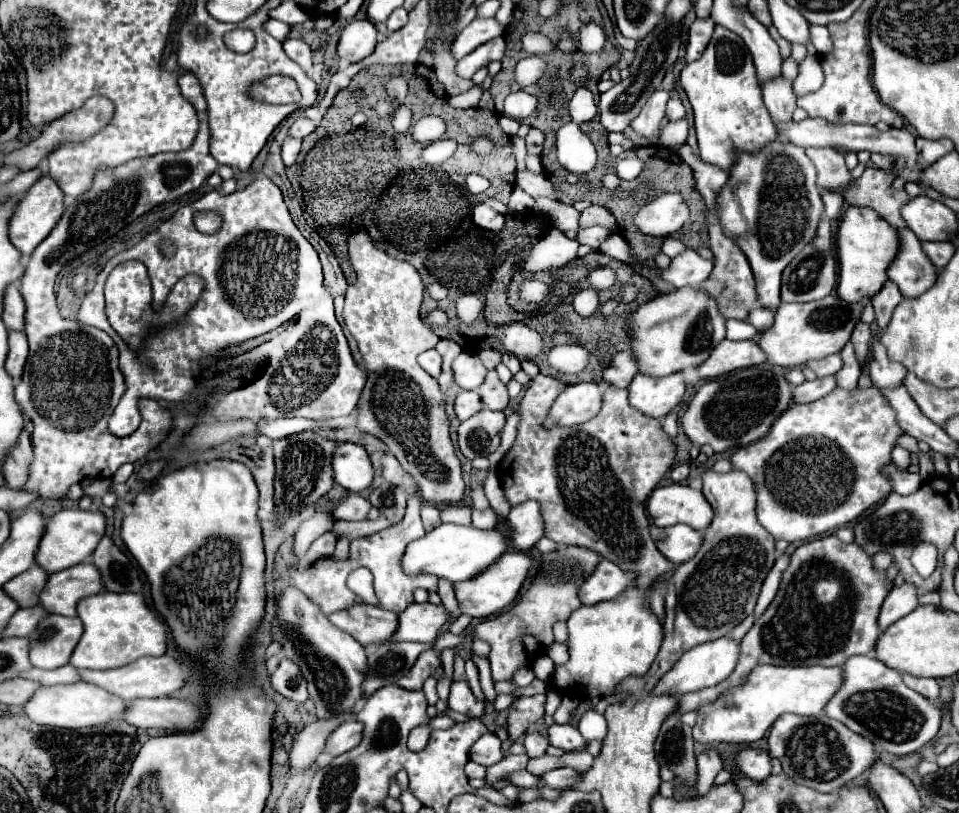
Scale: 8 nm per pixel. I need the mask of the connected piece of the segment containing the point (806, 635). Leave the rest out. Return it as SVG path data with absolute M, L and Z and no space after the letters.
M824 535L820 539L802 543L790 559L790 567L784 571L780 589L774 597L774 601L768 605L762 617L758 617L752 625L752 629L746 633L746 637L740 643L740 663L736 665L734 673L722 681L716 687L686 693L680 697L680 711L692 711L702 703L714 701L726 687L732 687L734 683L742 683L746 675L754 669L758 663L768 665L840 665L846 661L846 657L852 655L868 655L874 649L874 643L880 635L878 627L878 613L880 607L890 593L894 585L888 581L886 571L874 569L874 559L856 543L842 543L836 535Z

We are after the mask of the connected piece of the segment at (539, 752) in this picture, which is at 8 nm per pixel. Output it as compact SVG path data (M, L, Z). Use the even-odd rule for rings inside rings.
M532 731L532 733L524 735L524 747L528 751L528 757L542 757L546 753L548 745L550 745L550 741L544 733Z

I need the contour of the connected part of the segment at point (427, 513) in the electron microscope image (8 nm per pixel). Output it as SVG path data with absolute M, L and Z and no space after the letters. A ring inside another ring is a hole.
M424 505L422 507L422 521L424 521L424 529L432 531L434 527L441 525L440 510L434 505Z

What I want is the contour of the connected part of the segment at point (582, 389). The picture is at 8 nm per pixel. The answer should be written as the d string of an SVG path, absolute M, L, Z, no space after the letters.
M576 383L568 385L554 401L546 425L580 425L590 421L602 407L602 383Z

